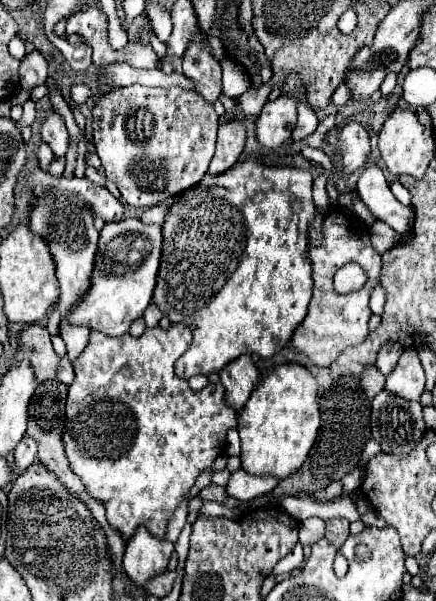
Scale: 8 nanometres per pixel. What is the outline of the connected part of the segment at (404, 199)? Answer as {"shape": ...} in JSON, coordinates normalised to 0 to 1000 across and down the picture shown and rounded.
{"shape":[[[911,301],[911,304],[897,304],[897,318],[901,318],[901,324],[906,324],[906,331],[915,334],[915,338],[924,338],[924,341],[943,341],[943,321]]]}

